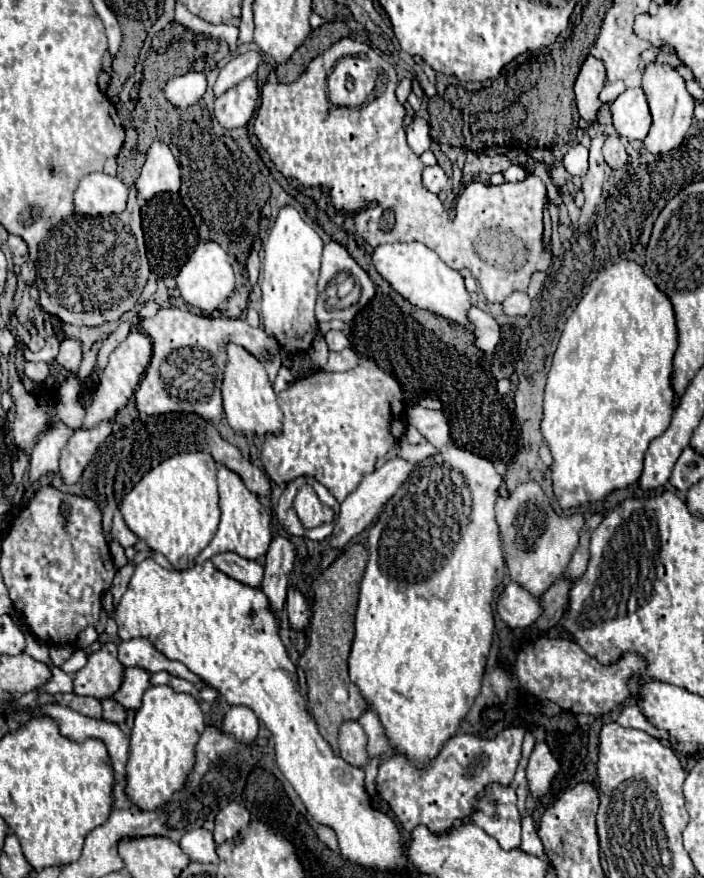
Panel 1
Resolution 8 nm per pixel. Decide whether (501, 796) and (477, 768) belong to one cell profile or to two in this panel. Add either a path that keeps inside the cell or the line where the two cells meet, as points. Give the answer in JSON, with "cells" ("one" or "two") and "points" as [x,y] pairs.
{"cells":"two","points":[[468,821],[472,807],[475,805],[476,797],[489,784],[496,782],[497,784],[510,786]]}

